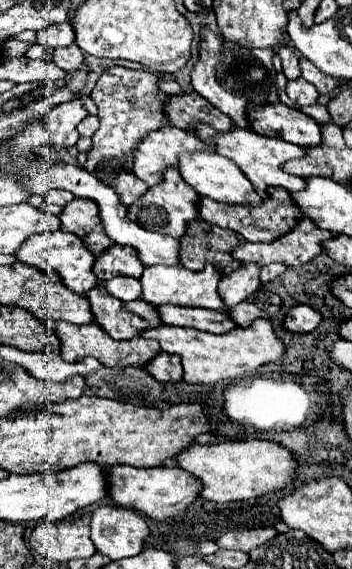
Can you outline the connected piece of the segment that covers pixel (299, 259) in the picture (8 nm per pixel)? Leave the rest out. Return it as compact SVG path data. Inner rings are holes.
M307 217L299 219L299 223L285 233L283 237L271 243L247 243L233 247L231 255L241 263L255 261L259 265L267 265L273 261L281 261L285 265L303 265L309 263L315 255L323 251L323 241L331 239L329 231L315 227Z

